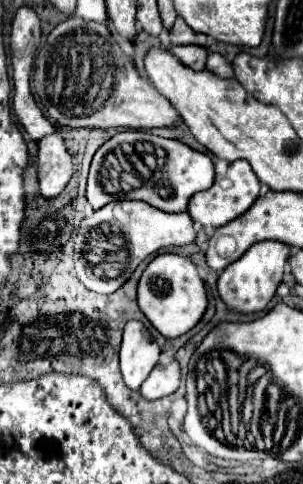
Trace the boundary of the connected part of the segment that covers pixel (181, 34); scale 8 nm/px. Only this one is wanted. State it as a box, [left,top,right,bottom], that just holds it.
[170,19,208,47]

